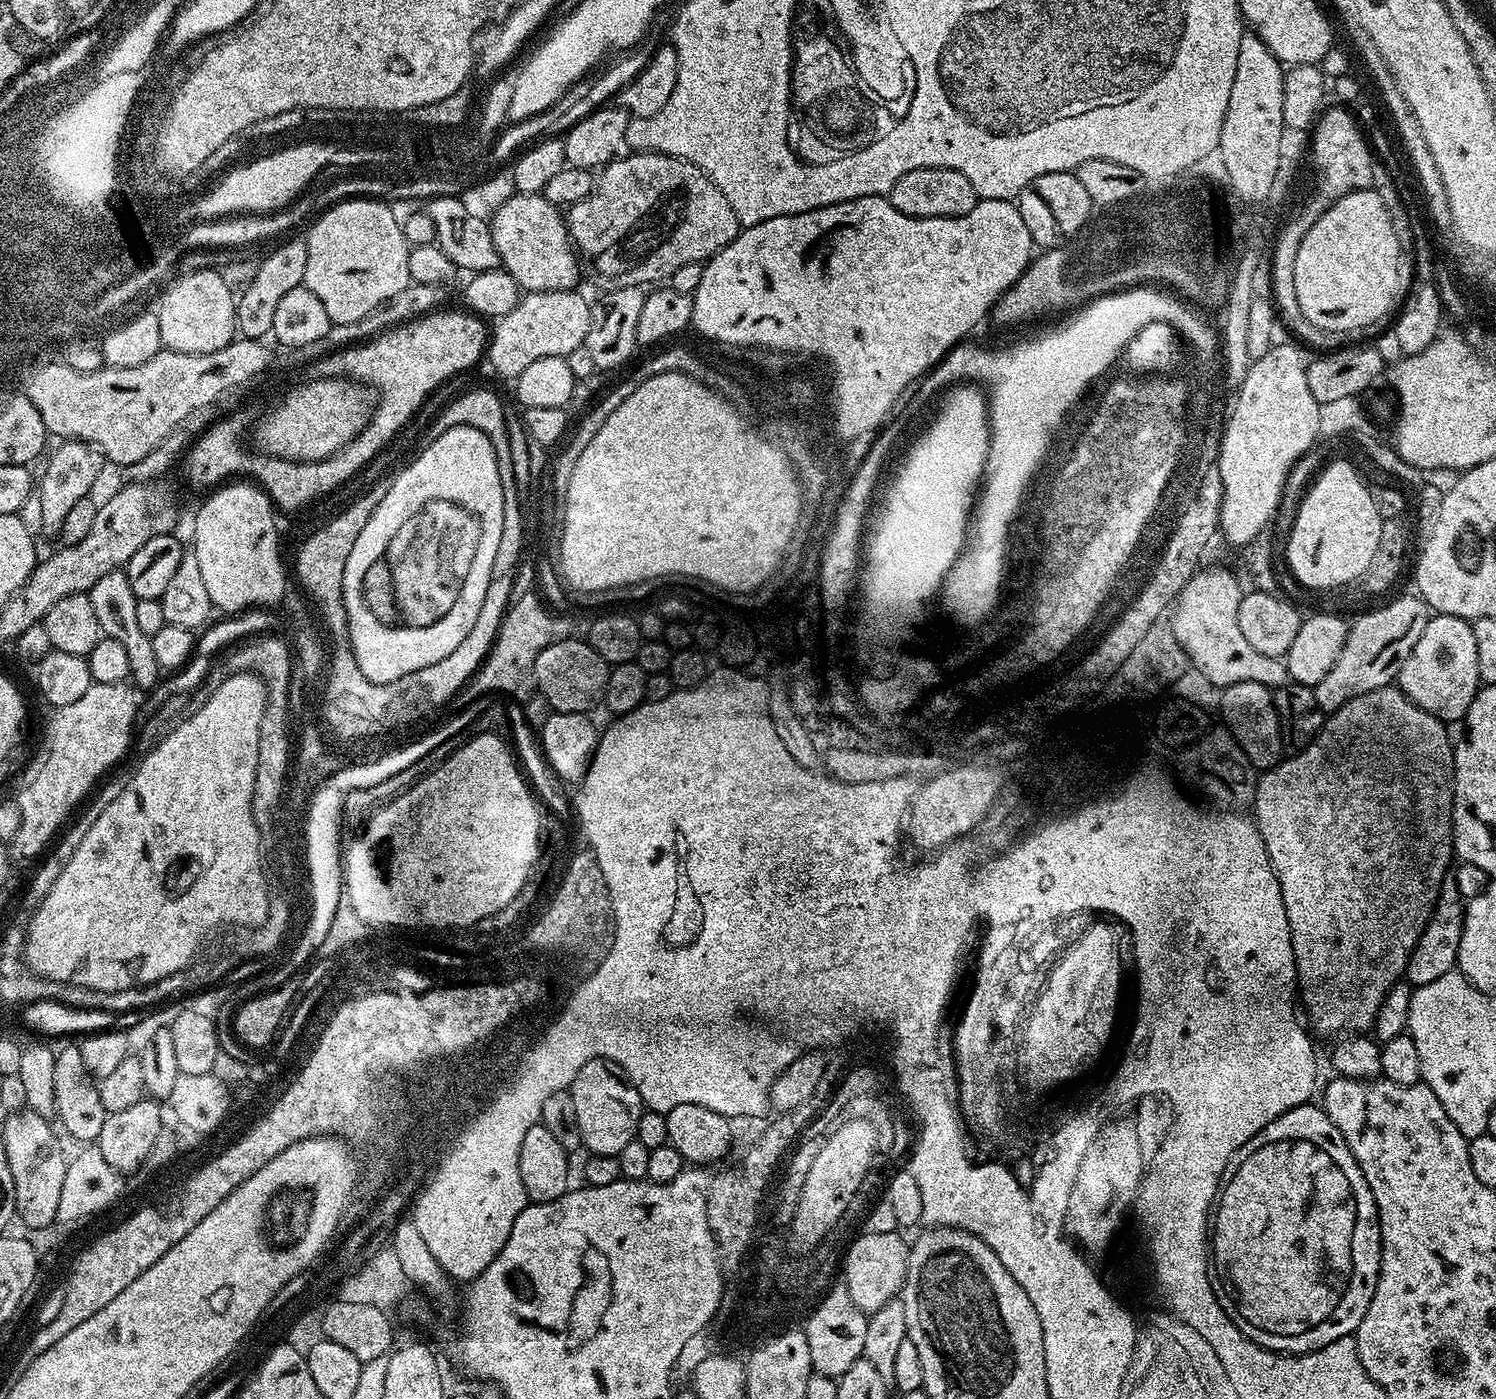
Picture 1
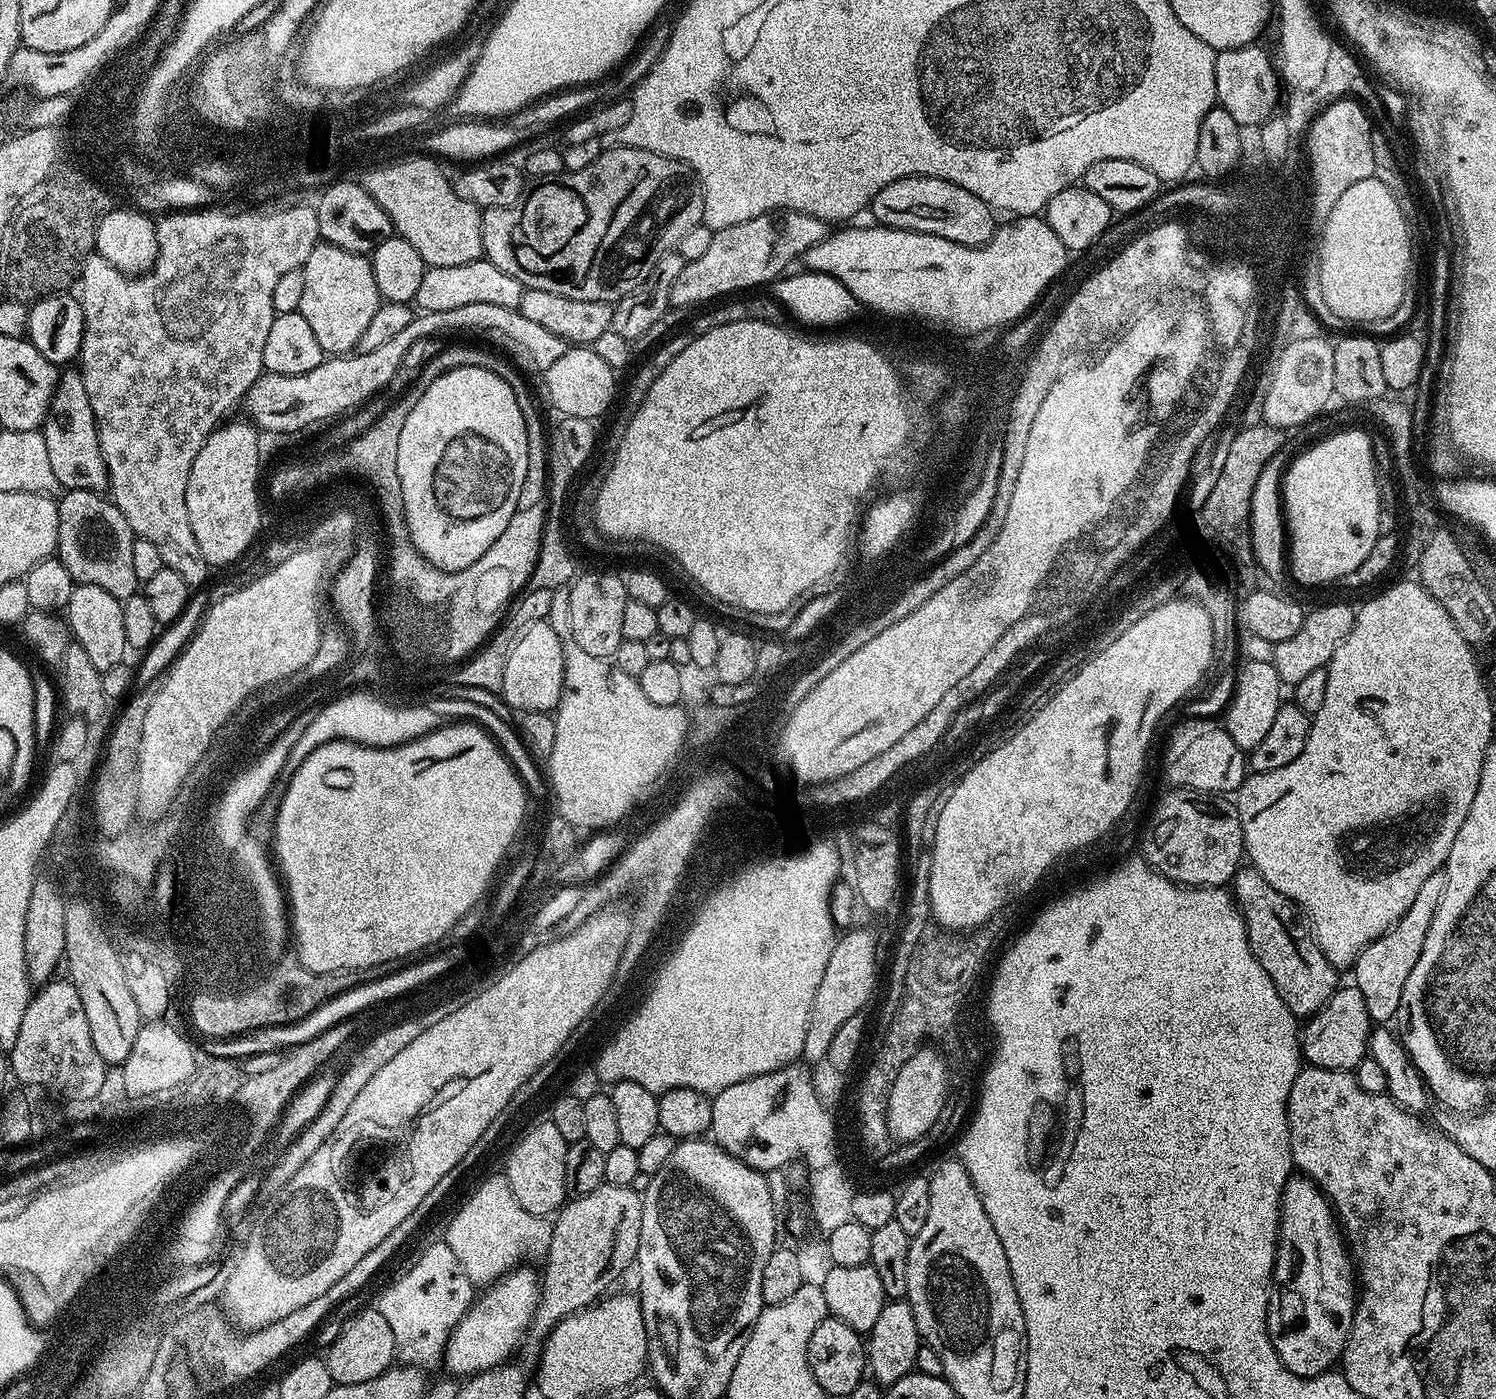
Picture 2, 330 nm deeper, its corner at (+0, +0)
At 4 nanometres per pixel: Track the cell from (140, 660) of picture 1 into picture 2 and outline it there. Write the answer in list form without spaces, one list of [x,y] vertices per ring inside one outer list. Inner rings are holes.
[[[68,366],[59,373],[56,393],[52,396],[42,431],[50,467],[61,489],[90,488],[103,493],[108,488],[106,458],[102,458],[94,410],[90,410],[90,397],[86,395],[86,382],[79,367]]]

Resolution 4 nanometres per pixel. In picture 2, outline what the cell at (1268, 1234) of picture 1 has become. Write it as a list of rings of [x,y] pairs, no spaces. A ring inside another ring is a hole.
[[[1296,1174],[1284,1185],[1284,1190],[1280,1194],[1280,1238],[1276,1241],[1276,1265],[1272,1274],[1272,1290],[1268,1294],[1268,1337],[1272,1339],[1274,1350],[1278,1354],[1280,1361],[1285,1364],[1294,1374],[1299,1376],[1320,1376],[1323,1372],[1329,1371],[1332,1364],[1341,1359],[1344,1354],[1344,1347],[1350,1334],[1352,1319],[1356,1313],[1356,1302],[1358,1299],[1358,1276],[1354,1271],[1354,1261],[1350,1255],[1350,1249],[1346,1243],[1346,1237],[1336,1219],[1336,1213],[1332,1210],[1332,1204],[1328,1197],[1321,1192],[1319,1186],[1313,1180],[1309,1180],[1303,1174]]]

